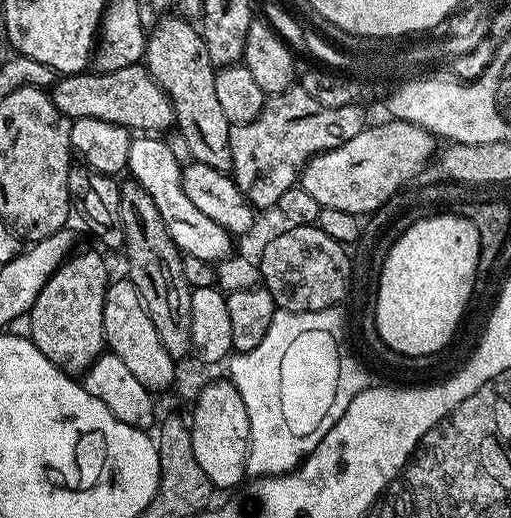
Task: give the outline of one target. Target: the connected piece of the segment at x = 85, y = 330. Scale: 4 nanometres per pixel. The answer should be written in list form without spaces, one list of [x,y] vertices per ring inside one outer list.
[[[94,252],[71,255],[52,274],[40,290],[39,297],[29,310],[29,339],[56,367],[71,374],[85,373],[86,369],[103,355],[104,298],[112,276],[106,273],[106,264]]]

